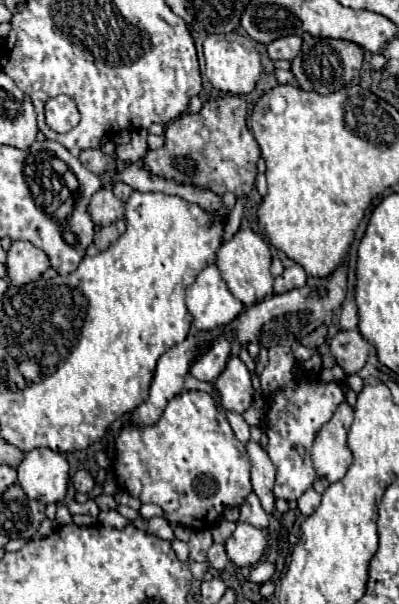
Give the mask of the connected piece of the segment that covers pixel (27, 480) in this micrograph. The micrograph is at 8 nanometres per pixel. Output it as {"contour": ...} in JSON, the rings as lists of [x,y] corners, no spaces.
{"contour":[[[36,448],[20,462],[18,482],[32,500],[44,504],[60,502],[68,488],[68,462],[60,452]]]}

